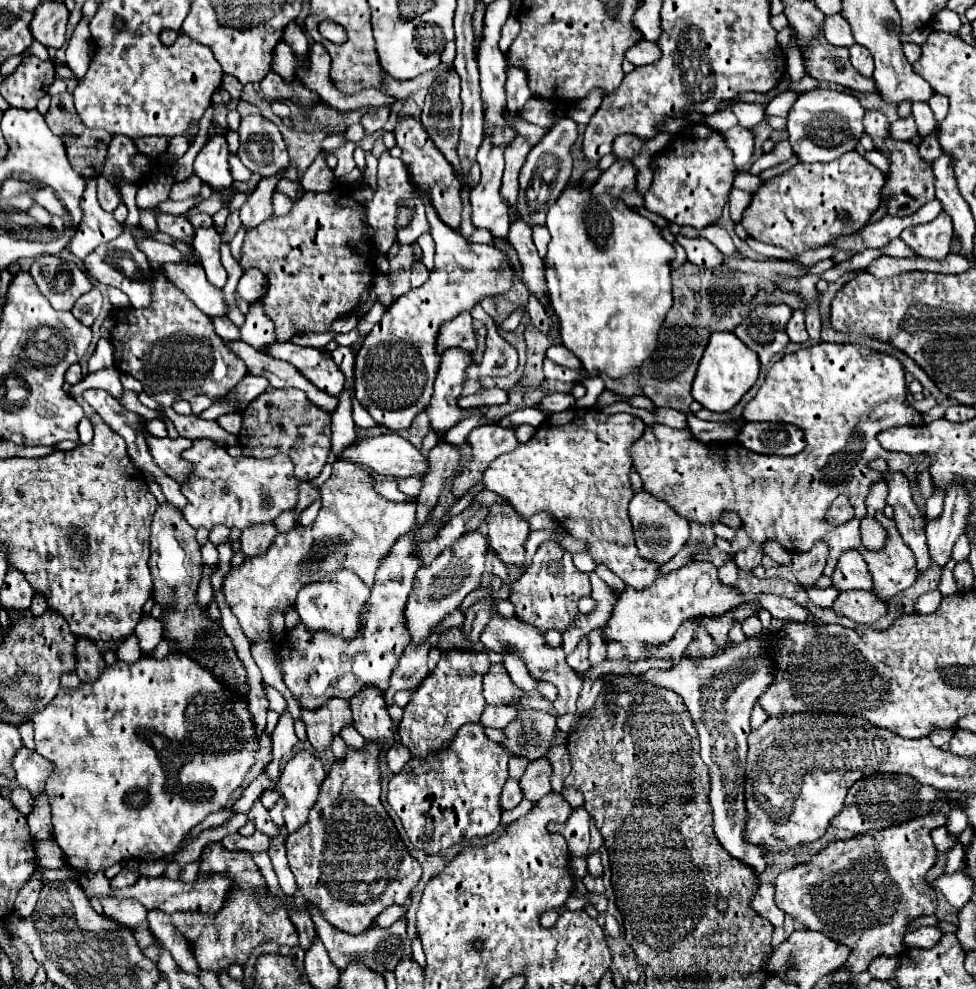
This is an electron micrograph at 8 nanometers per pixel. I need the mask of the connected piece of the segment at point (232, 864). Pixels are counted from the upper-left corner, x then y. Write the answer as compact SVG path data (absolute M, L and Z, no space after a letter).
M213 842L211 846L207 846L203 850L199 864L201 864L199 876L197 876L199 880L209 878L213 874L223 874L231 880L231 890L227 892L227 898L219 912L199 914L197 910L185 910L185 912L171 914L173 926L193 944L191 948L197 958L197 964L203 966L201 970L217 972L217 970L227 970L227 966L233 962L245 964L251 950L263 940L275 940L275 942L287 944L287 946L299 944L297 930L291 924L291 920L287 918L287 910L275 908L271 914L267 914L265 908L261 906L261 894L265 896L269 890L267 890L261 870L253 862L251 852L227 850L219 842Z

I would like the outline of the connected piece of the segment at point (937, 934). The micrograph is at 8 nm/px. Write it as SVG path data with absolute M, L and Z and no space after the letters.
M927 926L927 928L917 928L913 932L905 934L905 946L915 946L915 948L931 948L941 940L943 932L935 926Z

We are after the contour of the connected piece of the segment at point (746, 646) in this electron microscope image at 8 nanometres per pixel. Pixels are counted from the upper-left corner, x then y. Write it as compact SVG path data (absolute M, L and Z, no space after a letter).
M747 638L741 644L727 646L721 654L701 660L681 658L681 662L669 670L649 670L644 674L614 676L614 683L622 688L633 686L639 681L653 682L655 686L665 686L677 692L687 710L691 712L693 724L701 740L701 758L709 768L711 792L709 804L713 808L713 828L719 844L737 860L749 862L755 874L765 870L763 848L745 840L747 808L745 808L745 756L747 756L747 736L749 716L757 704L759 694L771 684L771 660L765 654L767 642L761 638Z

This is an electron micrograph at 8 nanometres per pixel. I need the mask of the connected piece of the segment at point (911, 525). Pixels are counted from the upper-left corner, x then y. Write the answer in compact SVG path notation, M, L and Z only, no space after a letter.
M889 472L887 484L889 484L887 504L891 504L895 508L897 530L901 532L903 542L915 554L917 570L925 572L931 566L931 558L927 552L927 536L925 536L927 520L915 505L909 480L903 472Z

